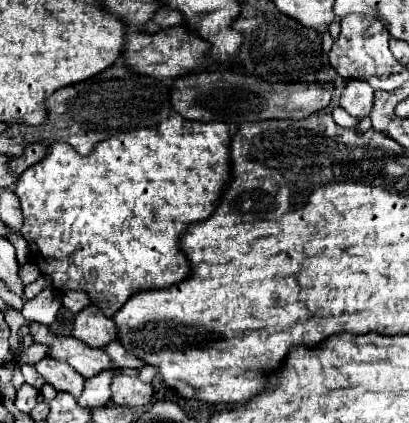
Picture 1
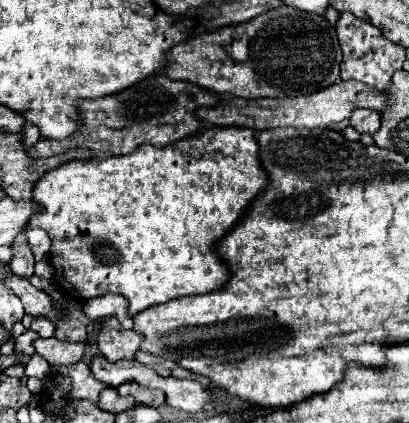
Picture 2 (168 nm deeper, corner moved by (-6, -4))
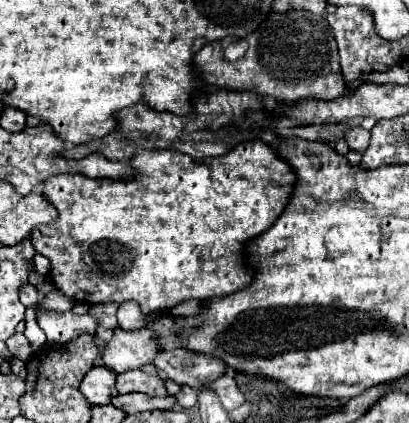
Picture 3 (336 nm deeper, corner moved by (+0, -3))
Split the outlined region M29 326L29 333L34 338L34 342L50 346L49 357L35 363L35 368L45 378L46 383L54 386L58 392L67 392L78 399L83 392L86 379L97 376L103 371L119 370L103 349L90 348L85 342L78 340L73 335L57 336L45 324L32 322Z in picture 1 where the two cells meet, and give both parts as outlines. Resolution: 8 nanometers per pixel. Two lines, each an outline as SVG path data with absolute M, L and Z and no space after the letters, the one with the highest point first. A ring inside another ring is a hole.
M32 322L29 326L34 342L50 346L49 357L71 365L86 379L103 371L119 370L103 349L90 348L73 335L57 336L45 324Z
M46 357L35 363L35 368L45 378L47 384L55 387L55 390L67 392L75 399L80 398L86 378L76 372L71 365Z

